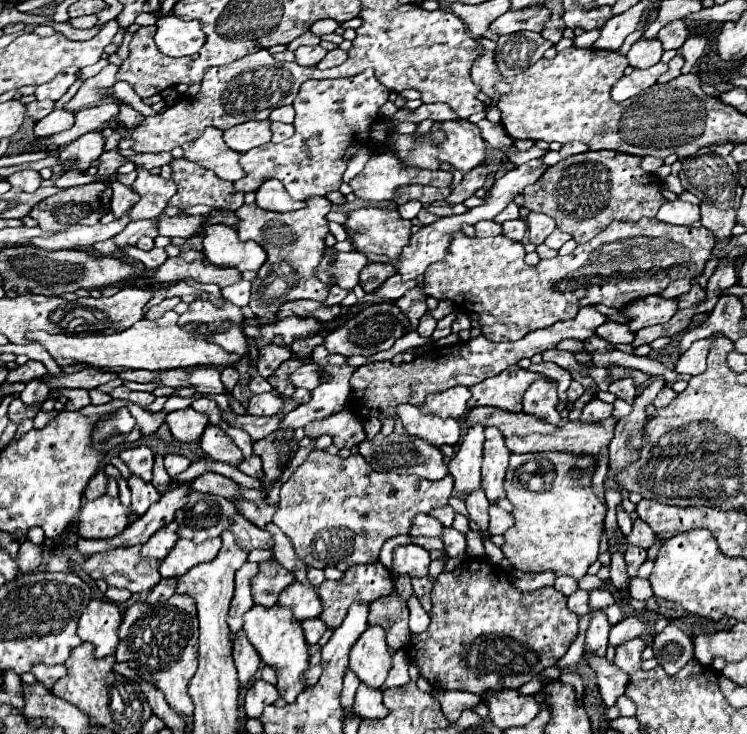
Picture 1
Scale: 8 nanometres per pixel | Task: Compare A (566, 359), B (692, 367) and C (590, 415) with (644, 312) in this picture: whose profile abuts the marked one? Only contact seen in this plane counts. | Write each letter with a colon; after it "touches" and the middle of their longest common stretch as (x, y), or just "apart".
A: apart
B: apart
C: apart

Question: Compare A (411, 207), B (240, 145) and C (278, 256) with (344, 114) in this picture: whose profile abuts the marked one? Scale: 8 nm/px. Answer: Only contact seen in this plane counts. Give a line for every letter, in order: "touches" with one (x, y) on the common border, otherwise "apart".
A: apart
B: touches (256, 146)
C: touches (314, 195)

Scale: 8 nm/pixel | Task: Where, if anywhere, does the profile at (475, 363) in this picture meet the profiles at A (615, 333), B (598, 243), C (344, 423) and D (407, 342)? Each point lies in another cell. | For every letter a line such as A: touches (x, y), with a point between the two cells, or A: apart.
A: touches (599, 326)
B: touches (537, 329)
C: touches (356, 413)
D: touches (379, 361)

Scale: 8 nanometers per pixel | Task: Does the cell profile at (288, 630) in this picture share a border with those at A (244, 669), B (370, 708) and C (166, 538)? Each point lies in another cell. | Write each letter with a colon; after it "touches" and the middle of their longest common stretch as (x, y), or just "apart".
A: touches (252, 644)
B: apart
C: apart

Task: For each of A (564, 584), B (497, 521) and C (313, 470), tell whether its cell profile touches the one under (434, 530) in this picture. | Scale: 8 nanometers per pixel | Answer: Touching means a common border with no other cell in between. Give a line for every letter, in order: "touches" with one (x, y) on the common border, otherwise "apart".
A: apart
B: apart
C: touches (413, 517)

